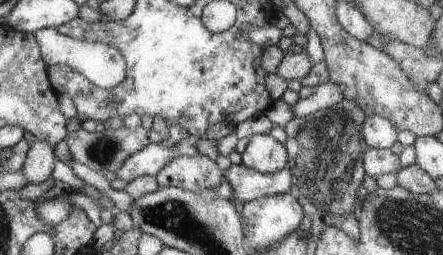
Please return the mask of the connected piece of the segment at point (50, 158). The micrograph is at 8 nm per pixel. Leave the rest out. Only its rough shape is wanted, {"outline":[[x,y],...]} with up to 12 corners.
{"outline":[[36,140],[23,162],[29,184],[50,179],[57,158],[48,142]]}

